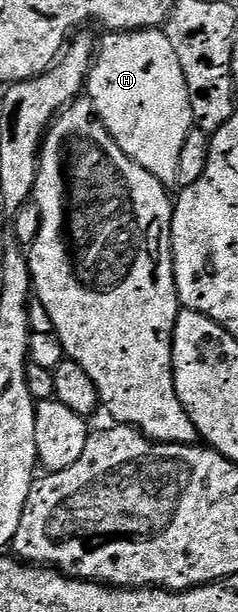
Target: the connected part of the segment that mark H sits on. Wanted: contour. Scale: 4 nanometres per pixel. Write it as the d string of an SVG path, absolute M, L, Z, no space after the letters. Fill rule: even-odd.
M160 28L131 29L128 31L109 31L99 41L95 53L93 68L89 71L87 97L93 102L97 117L107 127L115 143L143 171L151 171L166 187L172 186L179 171L179 154L183 152L183 143L195 127L191 99L188 97L187 80L179 65L178 56L171 47L170 40Z

